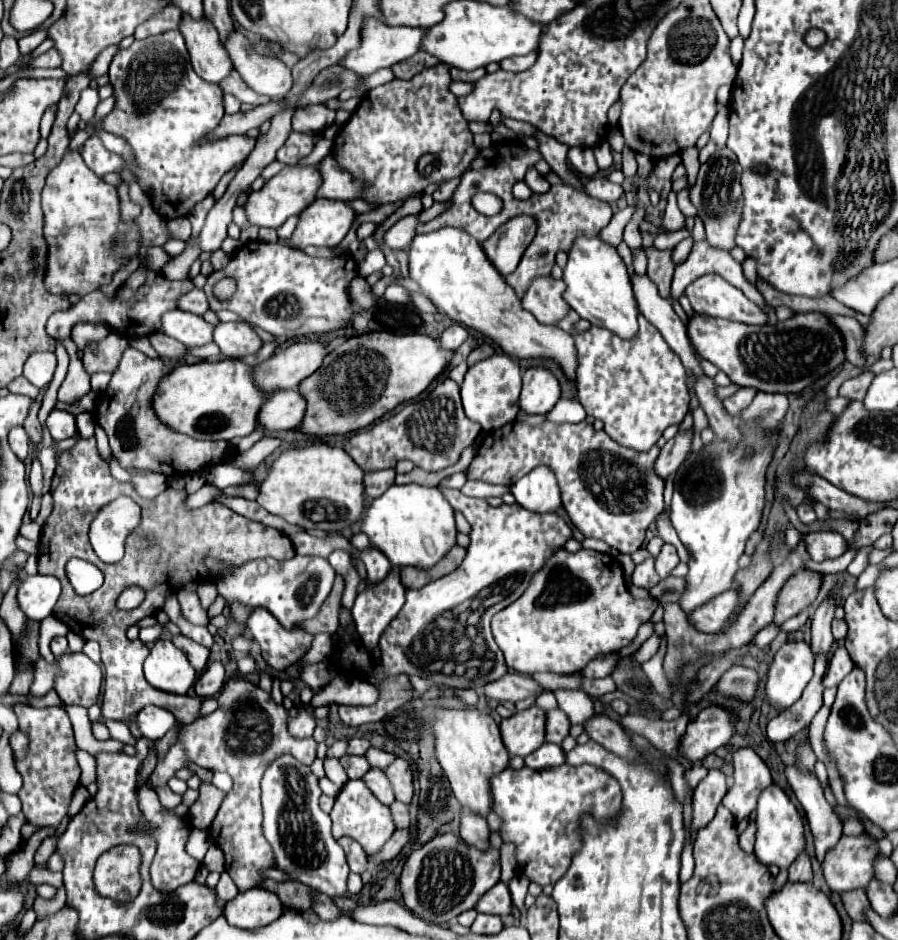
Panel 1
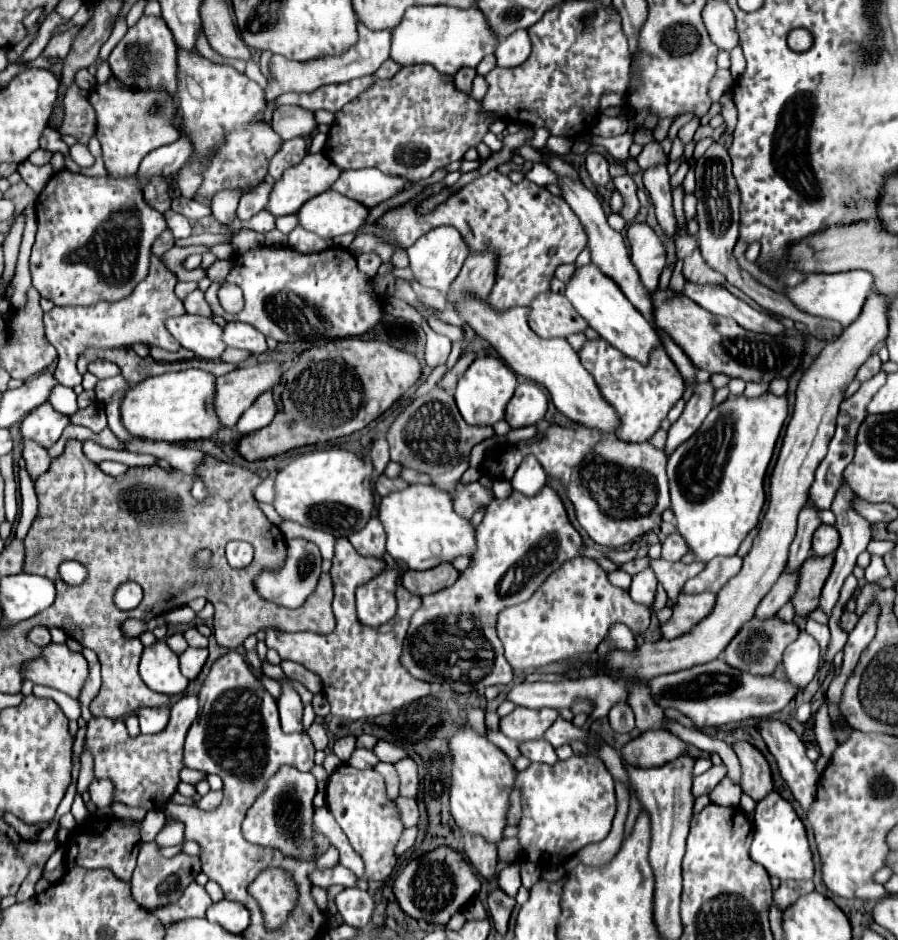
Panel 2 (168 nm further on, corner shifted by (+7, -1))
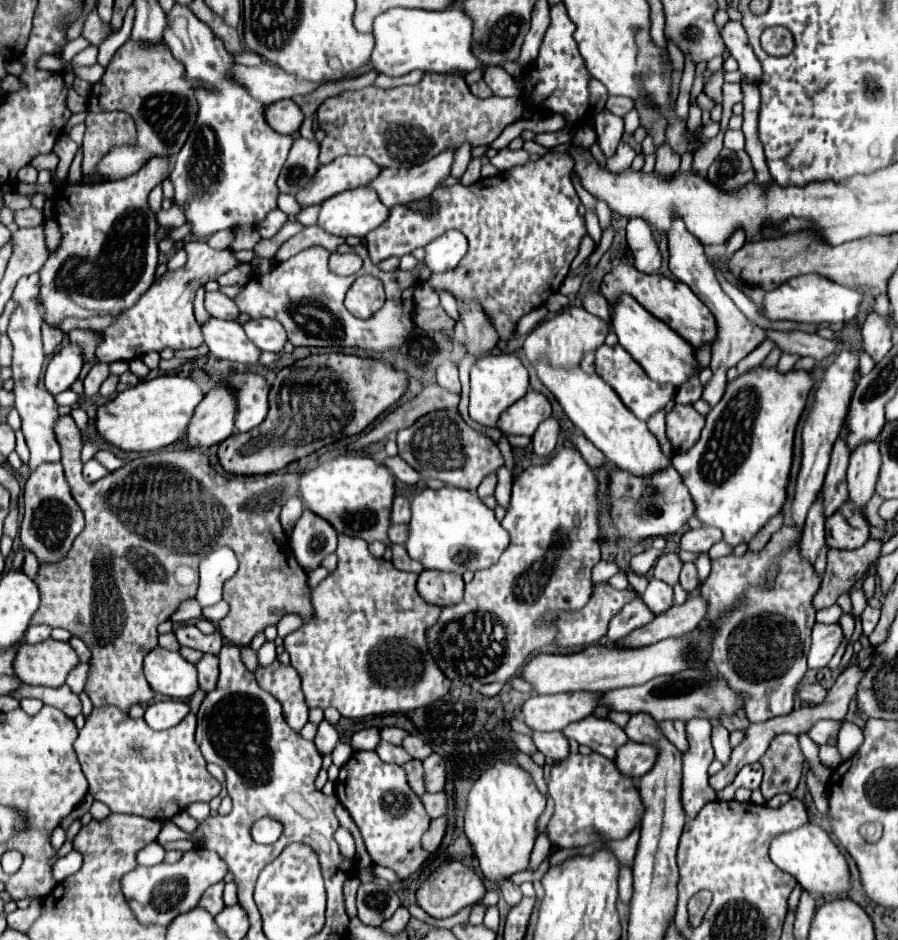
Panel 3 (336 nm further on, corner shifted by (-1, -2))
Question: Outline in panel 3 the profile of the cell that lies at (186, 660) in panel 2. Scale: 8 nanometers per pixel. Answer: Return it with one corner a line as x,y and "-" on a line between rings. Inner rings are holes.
205,654
199,662
197,662
197,672
199,672
199,688
203,692
211,692
217,684
219,678
219,666
217,666
217,656
213,654

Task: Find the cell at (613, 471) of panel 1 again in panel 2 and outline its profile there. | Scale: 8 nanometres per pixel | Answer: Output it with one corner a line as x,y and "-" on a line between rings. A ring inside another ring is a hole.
577,425
575,429
567,427
547,427
541,431
541,439
527,439
519,443
503,443
497,445
481,463
481,471
493,479
505,479
509,481
519,467
519,463
527,455
535,455
537,461
543,465
547,475
555,479
557,483
563,485
567,499
575,507
575,517
579,525
587,531
587,535
609,549
621,549
627,543
631,543
635,537
645,535
647,531
653,531
661,523
661,513
669,507
669,485
667,485
667,475
665,475
665,465
667,465
667,455
653,447
651,443
623,443
613,435
603,435
599,429
589,429
583,425

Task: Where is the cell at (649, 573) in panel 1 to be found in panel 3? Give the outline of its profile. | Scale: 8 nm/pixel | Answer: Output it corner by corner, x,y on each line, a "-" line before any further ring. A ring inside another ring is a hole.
651,578
647,590
641,598
655,614
661,614
673,606
673,588
657,578

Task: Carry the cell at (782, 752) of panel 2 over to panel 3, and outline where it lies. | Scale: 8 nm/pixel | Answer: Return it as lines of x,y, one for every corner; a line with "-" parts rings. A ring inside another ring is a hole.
781,526
763,550
713,560
711,574
701,584
701,596
707,600
705,626
713,632
711,662
735,692
747,696
743,710
749,722
789,714
795,688
807,672
807,648
815,624
813,596
821,578
813,564
801,556
799,540
801,534
795,526
-
773,564
779,572
773,586
767,588
767,572

